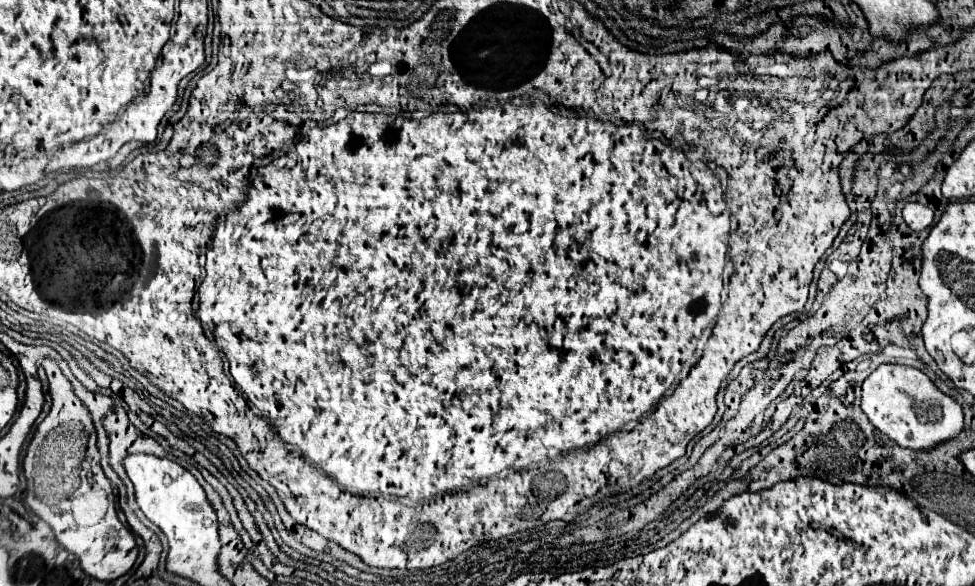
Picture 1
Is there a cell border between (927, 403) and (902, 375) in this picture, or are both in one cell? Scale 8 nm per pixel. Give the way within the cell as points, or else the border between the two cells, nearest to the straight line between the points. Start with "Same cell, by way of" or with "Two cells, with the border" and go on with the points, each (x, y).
Same cell, by way of (916, 391)

